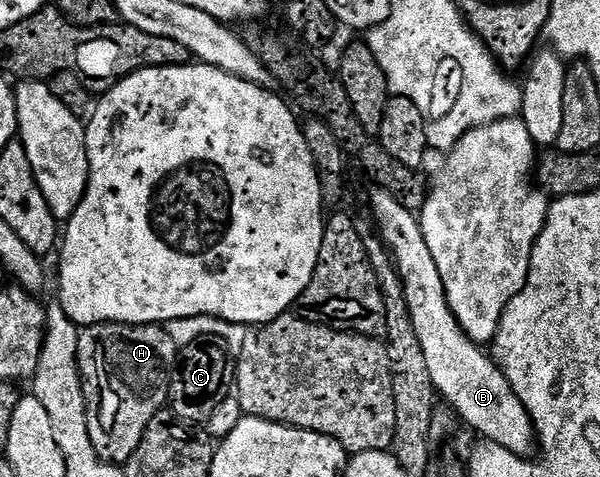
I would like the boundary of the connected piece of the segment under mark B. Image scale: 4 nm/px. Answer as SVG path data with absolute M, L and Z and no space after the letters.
M374 188L371 191L372 222L402 278L410 319L420 339L420 348L424 348L424 360L428 364L435 391L441 399L443 396L444 402L454 410L457 417L463 423L466 421L476 433L482 434L478 436L485 441L500 444L513 454L533 455L536 435L532 420L524 404L520 404L520 398L512 392L502 370L494 363L493 357L464 333L450 310L444 281L440 278L431 249L424 240L415 211L404 208L394 194L387 190Z

